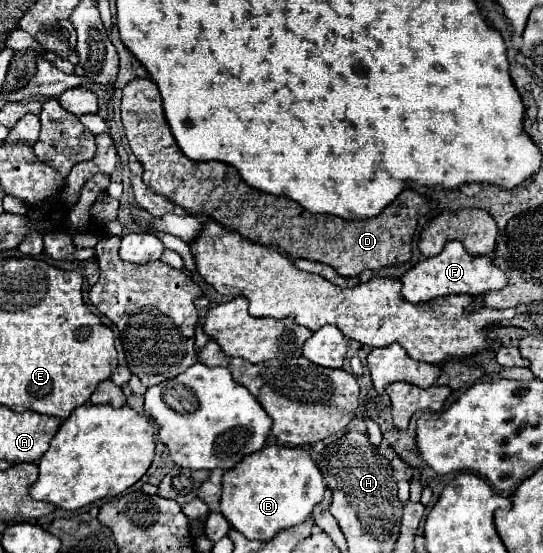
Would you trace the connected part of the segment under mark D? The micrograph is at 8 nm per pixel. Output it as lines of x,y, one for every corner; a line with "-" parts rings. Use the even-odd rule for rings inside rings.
132,79
122,89
122,125
132,153
144,167
144,183
188,213
212,217
224,229
240,233
244,239
278,247
292,259
326,263
344,277
356,277
366,269
376,271
386,265
406,263
412,257
410,245
418,217
426,213
426,199
412,189
402,191
398,199
374,219
348,221
334,215
314,215
288,197
268,195
246,185
232,165
188,159
170,131
160,91
150,79

